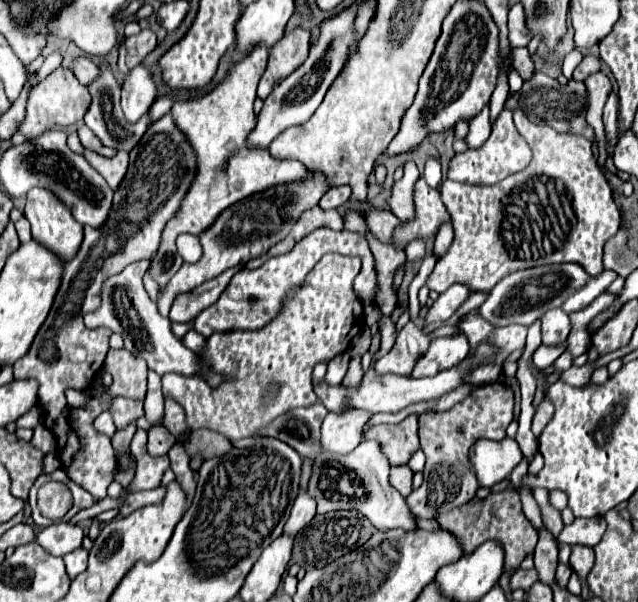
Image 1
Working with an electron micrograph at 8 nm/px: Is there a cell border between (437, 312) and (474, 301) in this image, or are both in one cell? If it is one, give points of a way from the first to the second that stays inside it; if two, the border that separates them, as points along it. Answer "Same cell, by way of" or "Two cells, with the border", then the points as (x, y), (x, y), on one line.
Two cells, with the border (442, 323), (453, 317), (455, 312), (465, 303), (465, 301), (467, 301), (467, 299), (470, 296), (470, 293), (472, 292)

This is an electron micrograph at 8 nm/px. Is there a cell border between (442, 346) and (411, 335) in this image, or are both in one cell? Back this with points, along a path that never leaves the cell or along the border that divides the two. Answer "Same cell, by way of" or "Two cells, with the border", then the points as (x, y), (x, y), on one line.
Two cells, with the border (412, 376), (413, 369), (415, 368), (417, 361), (428, 351), (430, 342), (432, 341), (432, 337)

